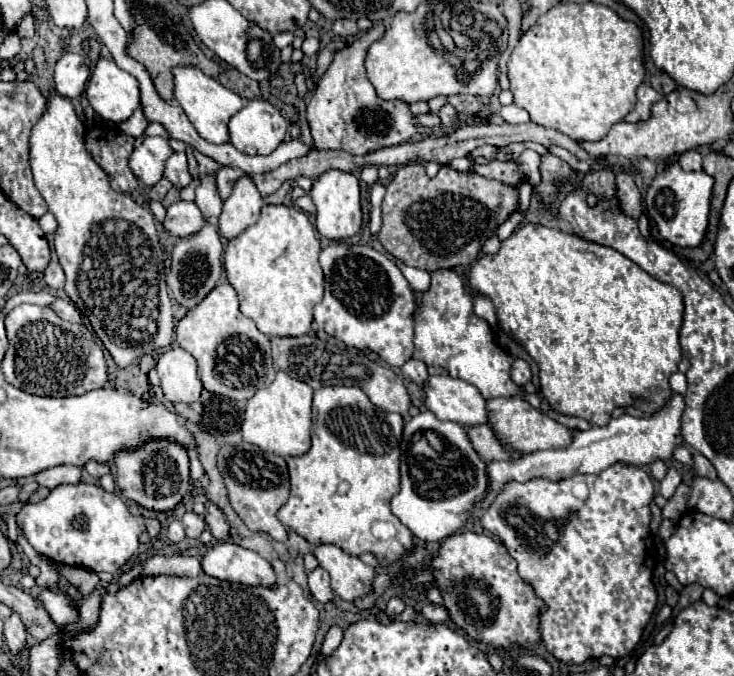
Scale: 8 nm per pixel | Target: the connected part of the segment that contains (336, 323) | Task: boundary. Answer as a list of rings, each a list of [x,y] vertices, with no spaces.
[[[331,242],[327,248],[323,248],[319,262],[325,274],[325,296],[313,310],[317,328],[325,330],[329,336],[335,336],[345,346],[357,350],[371,350],[379,354],[389,366],[403,366],[407,360],[411,360],[415,296],[413,290],[409,288],[409,282],[403,278],[401,270],[373,246],[359,246],[359,244],[353,246],[343,242]]]

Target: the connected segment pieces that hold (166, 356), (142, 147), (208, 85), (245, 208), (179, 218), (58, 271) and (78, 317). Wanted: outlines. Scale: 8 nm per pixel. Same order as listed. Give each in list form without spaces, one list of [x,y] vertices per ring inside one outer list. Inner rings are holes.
[[[173,344],[161,352],[157,360],[157,372],[161,378],[163,394],[169,402],[193,404],[199,400],[203,386],[197,376],[197,362],[181,346]]]
[[[145,136],[133,150],[129,158],[129,168],[139,182],[155,186],[163,178],[163,164],[173,154],[167,138]]]
[[[177,66],[173,68],[173,82],[175,82],[175,100],[187,114],[189,122],[193,128],[213,144],[223,144],[227,142],[227,122],[229,118],[243,108],[243,100],[229,88],[225,88],[217,78],[205,76],[199,68],[195,66]]]
[[[243,174],[229,198],[223,202],[223,212],[219,216],[219,230],[225,238],[239,236],[247,226],[255,224],[259,218],[259,210],[263,206],[263,196],[255,188],[249,174]]]
[[[175,202],[167,208],[163,228],[179,238],[197,234],[205,226],[205,216],[195,202]]]
[[[51,260],[43,272],[43,282],[55,290],[61,290],[65,284],[65,272],[57,260]]]
[[[57,298],[51,308],[53,308],[53,310],[57,312],[57,316],[61,316],[63,320],[69,320],[69,322],[75,322],[75,324],[83,324],[83,314],[79,312],[77,306],[73,306],[73,302],[63,300],[63,298]]]

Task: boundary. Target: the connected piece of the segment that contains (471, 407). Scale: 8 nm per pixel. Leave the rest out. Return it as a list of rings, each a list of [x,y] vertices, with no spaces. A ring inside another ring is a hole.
[[[429,376],[421,388],[425,392],[425,408],[439,420],[451,420],[461,426],[487,422],[485,398],[475,386],[451,376]]]

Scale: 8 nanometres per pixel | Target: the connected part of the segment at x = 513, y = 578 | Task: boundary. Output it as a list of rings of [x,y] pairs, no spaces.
[[[457,532],[443,540],[439,554],[433,558],[435,582],[445,600],[451,620],[461,626],[473,640],[507,648],[521,644],[533,648],[539,636],[537,612],[545,606],[529,584],[517,574],[517,562],[501,542],[485,534]]]

